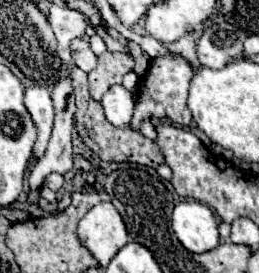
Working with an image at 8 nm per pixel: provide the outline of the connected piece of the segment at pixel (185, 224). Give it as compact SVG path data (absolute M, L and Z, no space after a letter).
M180 201L172 213L172 229L178 241L192 253L204 253L220 243L218 223L208 205Z

